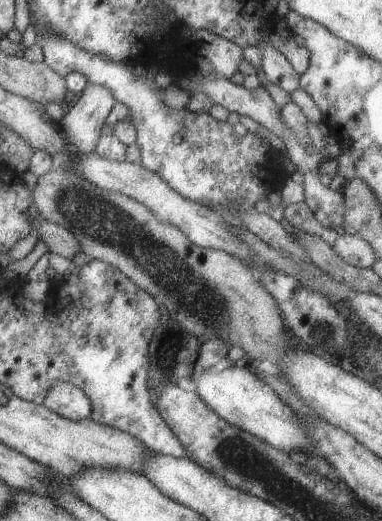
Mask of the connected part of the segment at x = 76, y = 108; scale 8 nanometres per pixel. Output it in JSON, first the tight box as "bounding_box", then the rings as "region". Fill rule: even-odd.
{"bounding_box":[60,82,116,154],"region":[[[92,82],[86,84],[80,98],[60,120],[66,142],[74,154],[90,154],[96,150],[96,142],[104,130],[104,120],[114,104],[116,100],[112,90],[96,86]]]}

